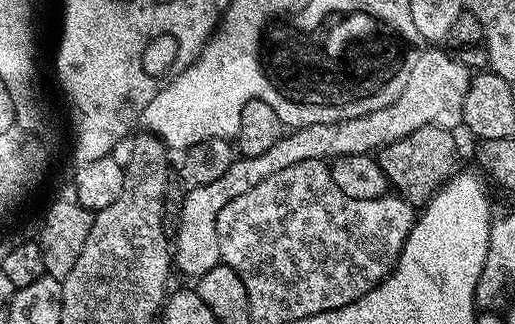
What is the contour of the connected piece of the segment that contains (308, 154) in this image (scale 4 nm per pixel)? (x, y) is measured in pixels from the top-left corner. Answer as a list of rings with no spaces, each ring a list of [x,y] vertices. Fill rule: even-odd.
[[[423,48],[418,51],[416,64],[412,64],[412,72],[408,72],[408,84],[404,84],[400,96],[396,96],[392,104],[376,108],[376,112],[368,112],[359,118],[341,118],[328,124],[299,126],[276,140],[276,144],[272,144],[272,148],[268,148],[268,152],[261,156],[235,157],[231,167],[220,179],[186,190],[180,228],[172,242],[173,263],[191,280],[202,278],[204,272],[212,272],[212,268],[222,262],[220,240],[216,236],[216,220],[220,208],[224,208],[228,200],[248,192],[248,188],[256,188],[260,180],[268,180],[268,176],[284,172],[284,168],[292,168],[292,164],[298,164],[300,160],[333,160],[340,156],[373,155],[388,144],[416,132],[416,128],[425,126],[443,126],[445,130],[457,131],[462,126],[464,96],[470,87],[471,77],[471,67],[460,64],[460,60],[456,60],[445,49]]]

